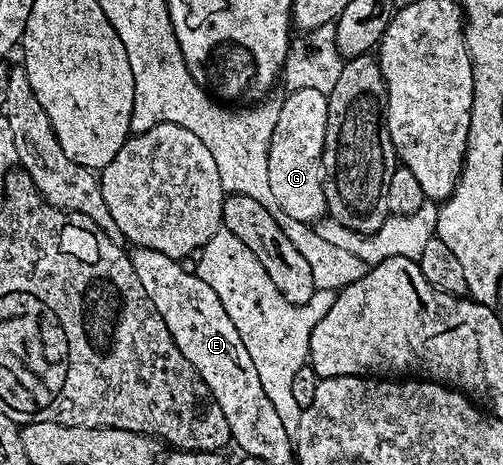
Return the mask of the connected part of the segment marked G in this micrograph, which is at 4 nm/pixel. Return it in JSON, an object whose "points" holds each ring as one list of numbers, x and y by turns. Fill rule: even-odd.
{"points":[[304,87,295,93,287,92,282,99,280,119,270,147,268,183,276,194,276,203,289,215,309,223,327,216,326,192,322,176,322,156,328,131,328,96]]}

